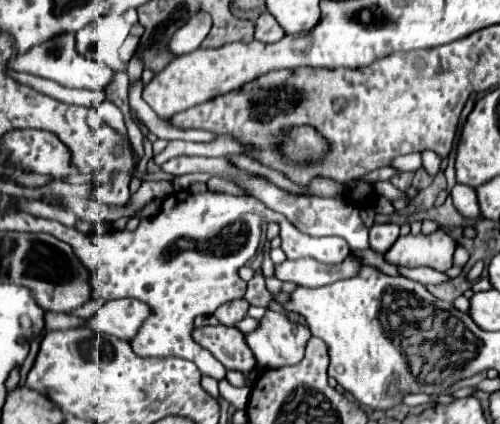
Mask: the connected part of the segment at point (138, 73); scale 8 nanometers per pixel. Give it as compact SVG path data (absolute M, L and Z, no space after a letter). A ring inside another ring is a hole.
M134 55L128 63L127 73L129 77L130 84L136 82L136 80L141 79L143 72L143 66L137 55Z

